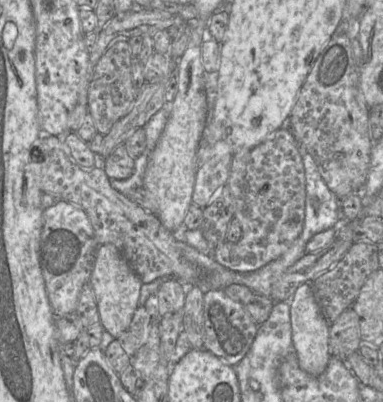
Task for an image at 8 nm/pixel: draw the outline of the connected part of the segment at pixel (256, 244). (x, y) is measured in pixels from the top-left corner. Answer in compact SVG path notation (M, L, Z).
M289 126L275 130L254 147L235 152L227 186L242 236L237 243L226 240L214 247L212 256L228 269L253 272L285 253L303 229L305 170L299 144Z

